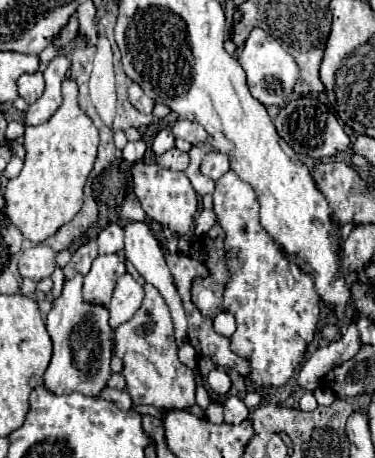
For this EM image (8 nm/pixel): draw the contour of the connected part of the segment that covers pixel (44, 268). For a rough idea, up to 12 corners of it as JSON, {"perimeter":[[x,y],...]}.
{"perimeter":[[34,245],[20,257],[20,275],[42,281],[56,269],[56,251]]}

